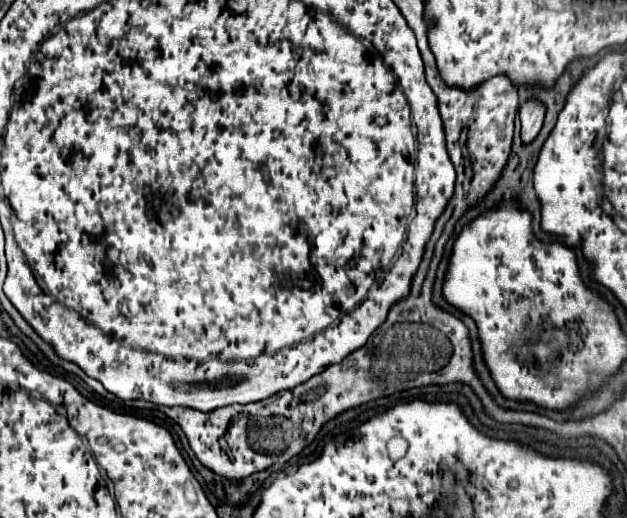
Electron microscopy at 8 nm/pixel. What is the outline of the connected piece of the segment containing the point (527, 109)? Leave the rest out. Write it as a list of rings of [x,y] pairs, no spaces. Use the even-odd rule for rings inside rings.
[[[528,98],[522,106],[520,106],[520,122],[522,122],[522,140],[524,142],[532,142],[540,128],[542,128],[542,120],[544,120],[544,104],[538,98]]]

